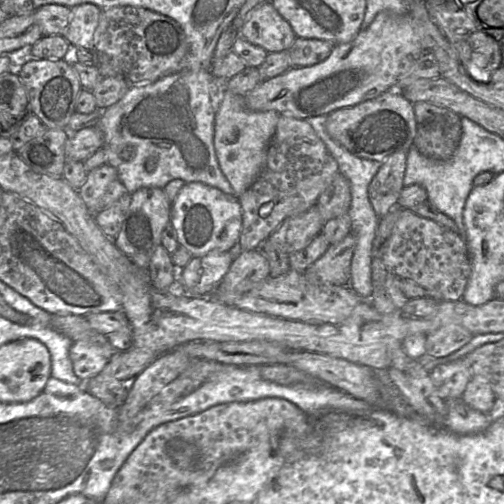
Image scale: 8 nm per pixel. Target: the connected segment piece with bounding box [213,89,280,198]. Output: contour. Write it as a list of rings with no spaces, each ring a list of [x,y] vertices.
[[[225,90],[215,112],[214,149],[219,167],[238,198],[257,179],[267,157],[269,143],[275,134],[280,114],[276,111],[257,112],[249,110],[245,98]]]

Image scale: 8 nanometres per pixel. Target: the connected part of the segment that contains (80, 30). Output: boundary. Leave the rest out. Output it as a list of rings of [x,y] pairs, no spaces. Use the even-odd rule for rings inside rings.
[[[90,3],[74,6],[70,9],[70,21],[63,31],[63,36],[72,48],[85,48],[94,51],[95,30],[102,10]]]

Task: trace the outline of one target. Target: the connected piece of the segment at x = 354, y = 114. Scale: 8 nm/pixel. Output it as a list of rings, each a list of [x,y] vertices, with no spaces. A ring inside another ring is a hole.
[[[390,90],[355,106],[338,109],[327,116],[330,137],[353,155],[383,163],[397,151],[408,151],[414,143],[417,122],[414,104],[400,92]]]

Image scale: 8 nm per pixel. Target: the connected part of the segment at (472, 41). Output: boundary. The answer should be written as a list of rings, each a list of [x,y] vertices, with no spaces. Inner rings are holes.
[[[483,31],[473,32],[461,45],[461,61],[474,81],[487,84],[502,64],[500,43]]]

